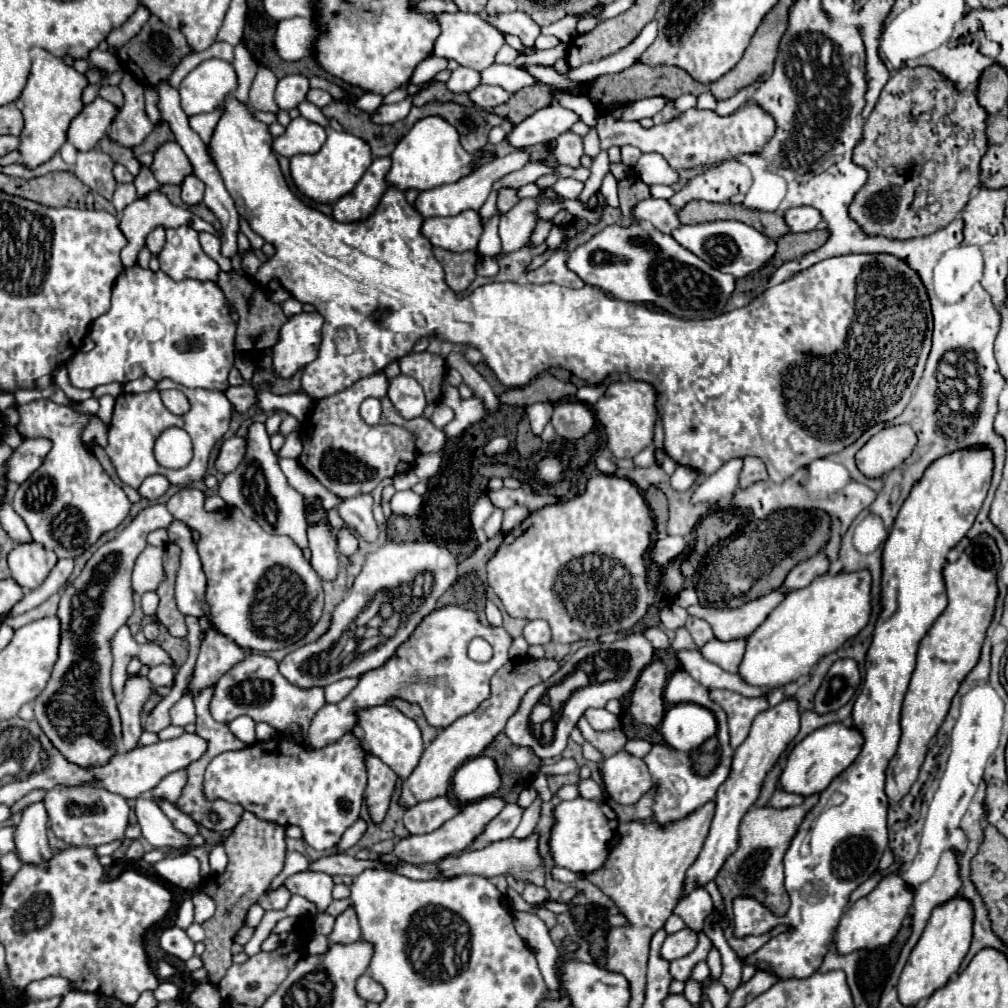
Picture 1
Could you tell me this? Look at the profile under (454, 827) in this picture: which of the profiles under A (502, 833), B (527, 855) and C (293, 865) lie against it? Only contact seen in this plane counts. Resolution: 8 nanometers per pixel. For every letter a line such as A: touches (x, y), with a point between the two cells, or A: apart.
A: touches (485, 825)
B: touches (448, 857)
C: apart

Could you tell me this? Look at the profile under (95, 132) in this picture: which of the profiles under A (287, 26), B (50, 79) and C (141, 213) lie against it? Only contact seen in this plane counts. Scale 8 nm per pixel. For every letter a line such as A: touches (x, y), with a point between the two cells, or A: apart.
A: apart
B: touches (71, 121)
C: apart

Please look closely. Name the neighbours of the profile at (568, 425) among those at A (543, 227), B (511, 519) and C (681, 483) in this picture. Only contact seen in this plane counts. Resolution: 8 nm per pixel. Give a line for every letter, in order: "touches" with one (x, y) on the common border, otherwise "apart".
A: apart
B: apart
C: apart

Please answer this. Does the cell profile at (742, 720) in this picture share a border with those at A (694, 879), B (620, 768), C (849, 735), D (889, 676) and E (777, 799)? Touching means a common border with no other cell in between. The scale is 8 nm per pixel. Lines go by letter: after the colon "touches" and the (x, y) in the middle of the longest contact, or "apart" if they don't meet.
A: touches (750, 727)
B: apart
C: apart
D: apart
E: apart

